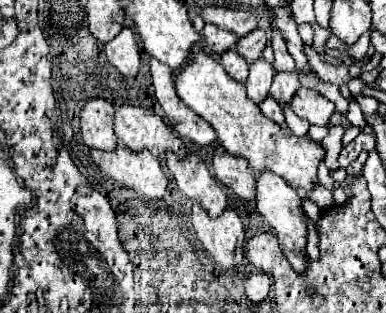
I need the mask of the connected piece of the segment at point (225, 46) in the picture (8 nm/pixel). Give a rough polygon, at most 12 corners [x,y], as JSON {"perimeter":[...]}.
{"perimeter":[[205,24],[209,52],[223,54],[239,40],[237,34]]}

